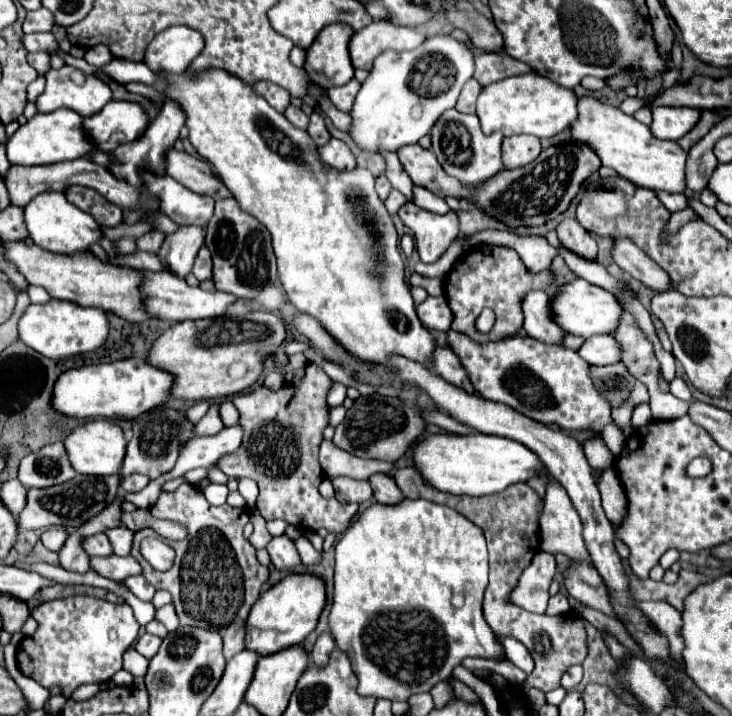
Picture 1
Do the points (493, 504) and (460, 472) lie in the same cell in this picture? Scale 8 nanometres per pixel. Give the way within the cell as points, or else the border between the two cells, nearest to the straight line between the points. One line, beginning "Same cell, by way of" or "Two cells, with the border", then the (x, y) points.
Two cells, with the border (421, 475), (426, 485), (432, 486), (435, 490), (442, 493), (467, 495), (470, 497), (501, 493), (514, 483), (527, 483)

